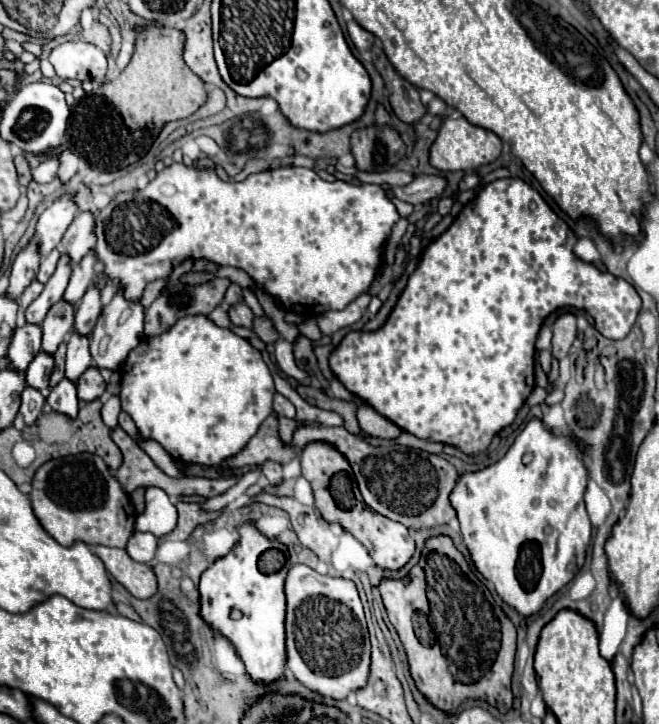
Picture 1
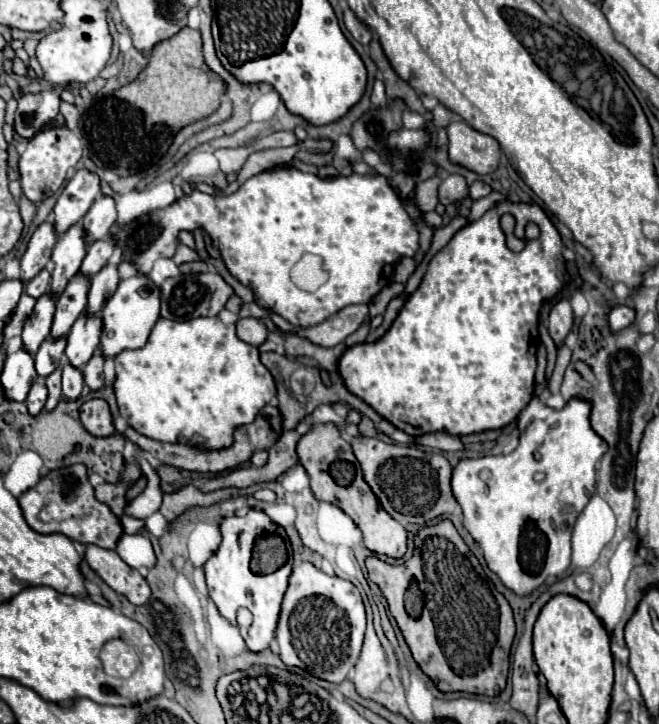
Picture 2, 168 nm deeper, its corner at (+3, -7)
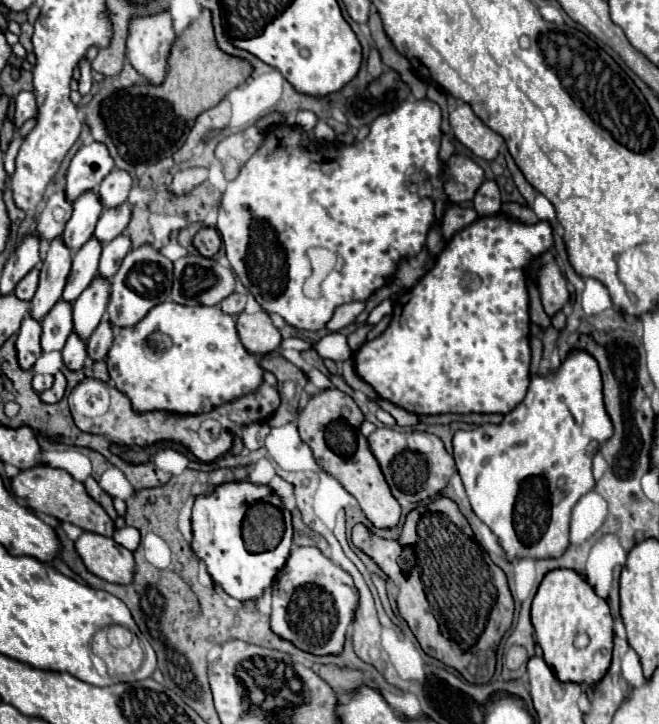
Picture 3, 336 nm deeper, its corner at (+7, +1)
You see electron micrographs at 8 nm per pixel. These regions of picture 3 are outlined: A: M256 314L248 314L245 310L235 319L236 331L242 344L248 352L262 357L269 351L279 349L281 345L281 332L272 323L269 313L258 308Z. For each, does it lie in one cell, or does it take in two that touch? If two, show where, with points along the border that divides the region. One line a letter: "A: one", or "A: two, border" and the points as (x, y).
A: one

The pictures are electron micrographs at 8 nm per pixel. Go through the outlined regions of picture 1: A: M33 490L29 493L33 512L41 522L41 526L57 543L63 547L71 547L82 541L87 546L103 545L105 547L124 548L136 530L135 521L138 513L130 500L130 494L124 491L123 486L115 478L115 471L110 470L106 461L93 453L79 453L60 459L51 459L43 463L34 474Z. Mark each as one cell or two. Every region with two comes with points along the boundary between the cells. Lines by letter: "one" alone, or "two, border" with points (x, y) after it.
A: one

